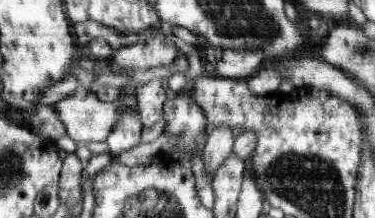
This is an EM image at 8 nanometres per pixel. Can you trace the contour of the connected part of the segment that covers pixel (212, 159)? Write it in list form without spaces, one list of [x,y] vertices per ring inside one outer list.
[[[219,126],[209,131],[203,149],[203,163],[210,176],[231,156],[234,141],[233,130],[229,126]]]

